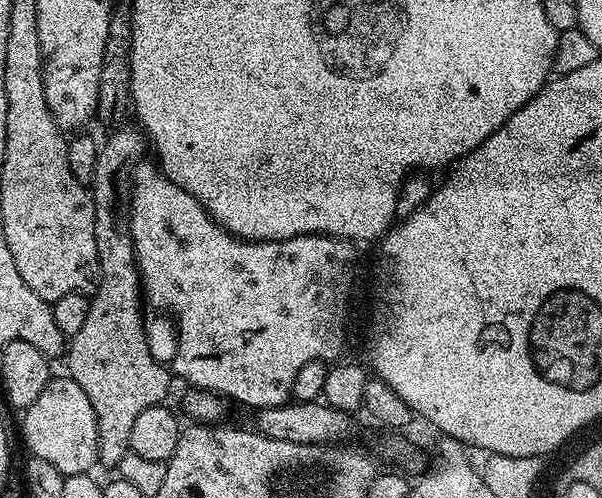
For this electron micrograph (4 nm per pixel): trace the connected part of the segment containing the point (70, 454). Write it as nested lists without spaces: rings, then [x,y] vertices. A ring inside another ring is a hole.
[[[68,377],[50,378],[39,397],[39,401],[24,408],[23,415],[25,415],[25,420],[21,423],[21,435],[25,438],[26,445],[29,446],[28,454],[32,458],[42,459],[55,465],[55,469],[59,469],[59,473],[63,473],[65,476],[83,475],[92,472],[93,466],[98,466],[99,429],[95,421],[95,409],[91,409],[91,400],[87,397],[87,393],[83,393],[83,389],[79,389],[79,385],[74,379]]]

